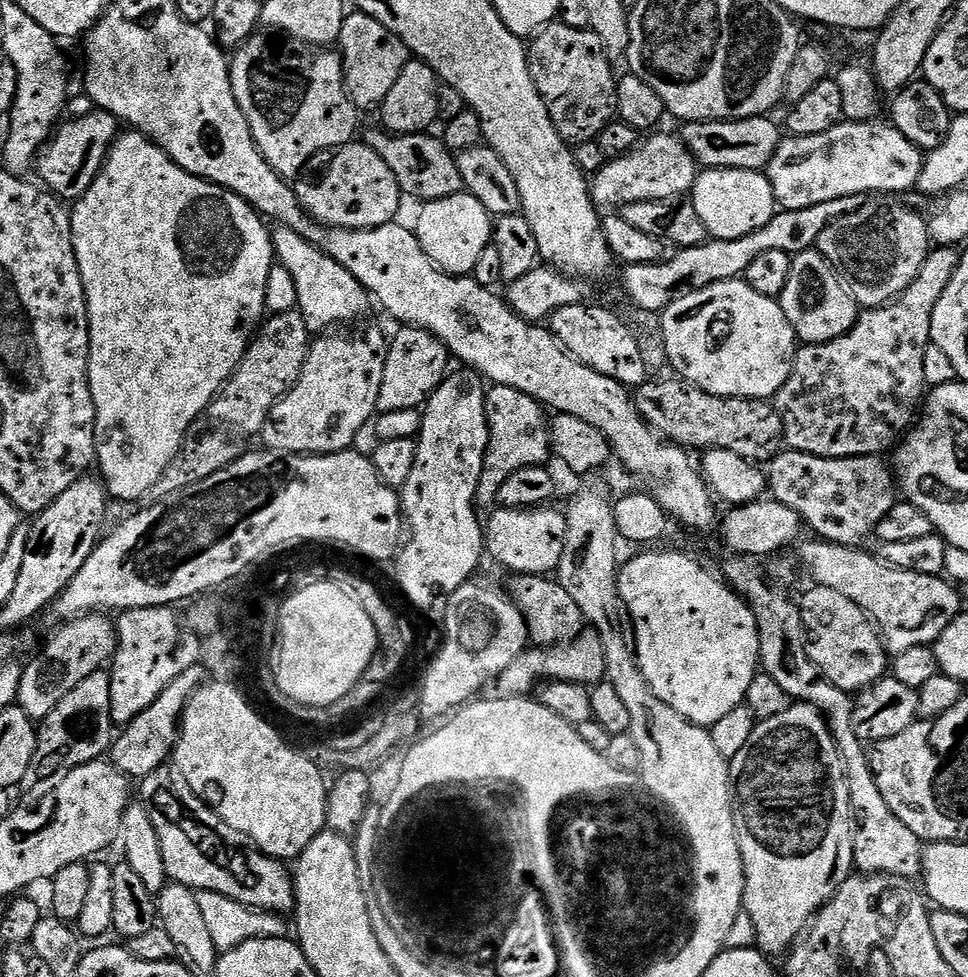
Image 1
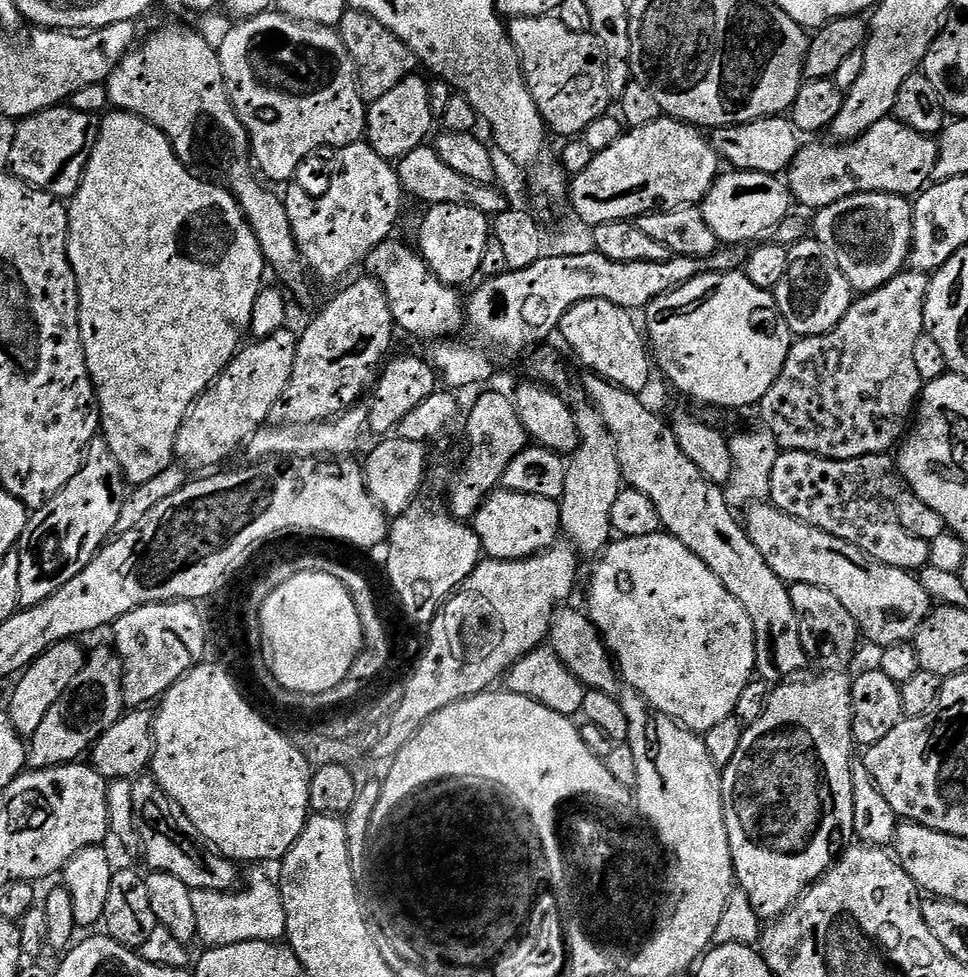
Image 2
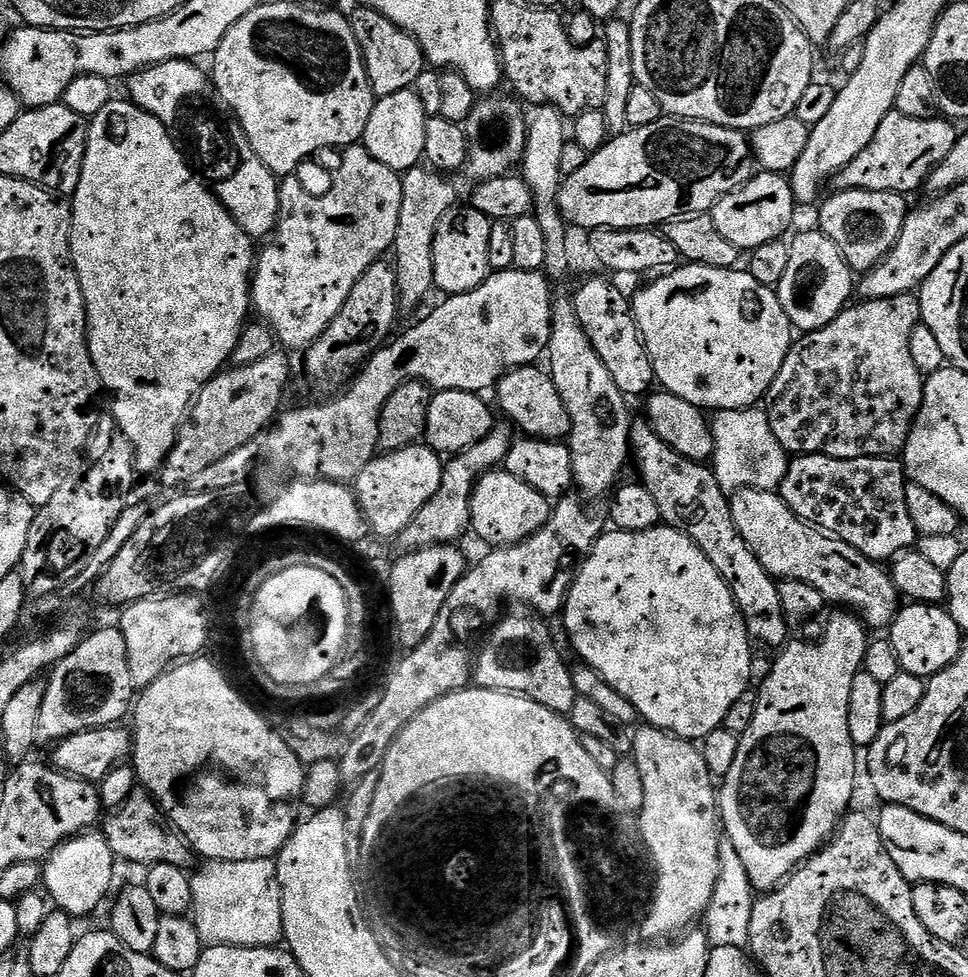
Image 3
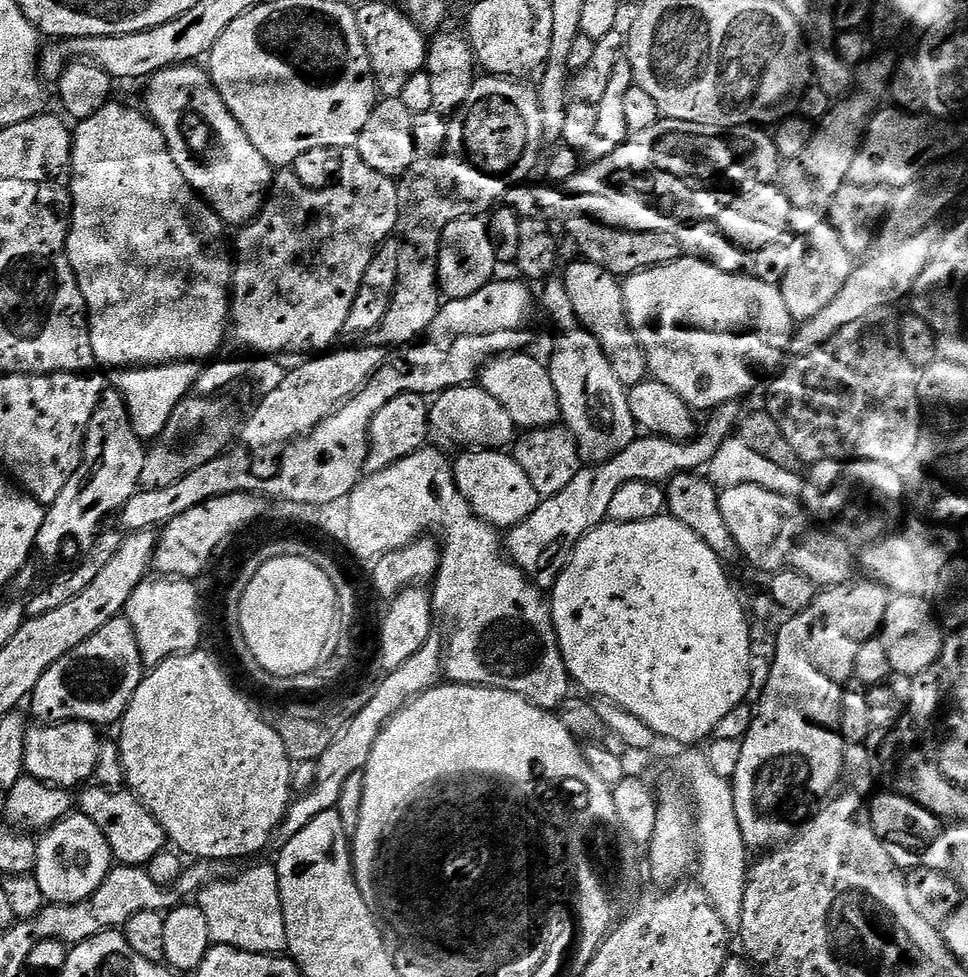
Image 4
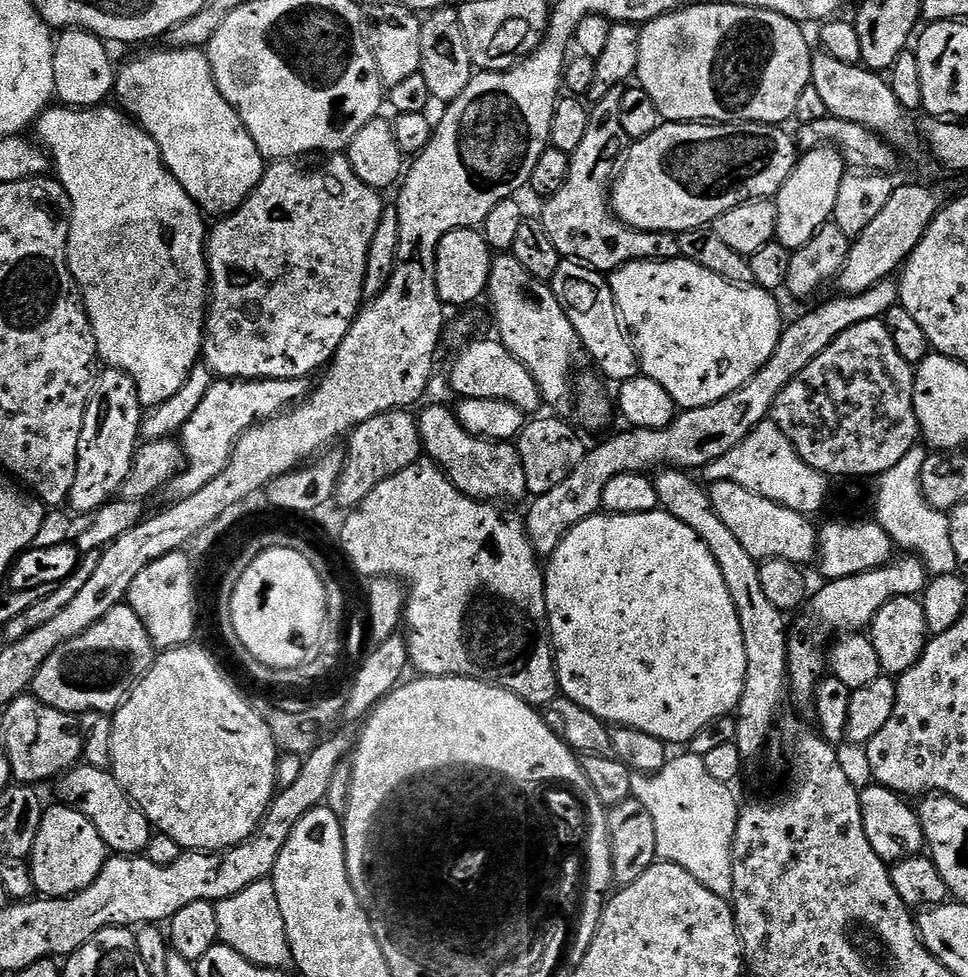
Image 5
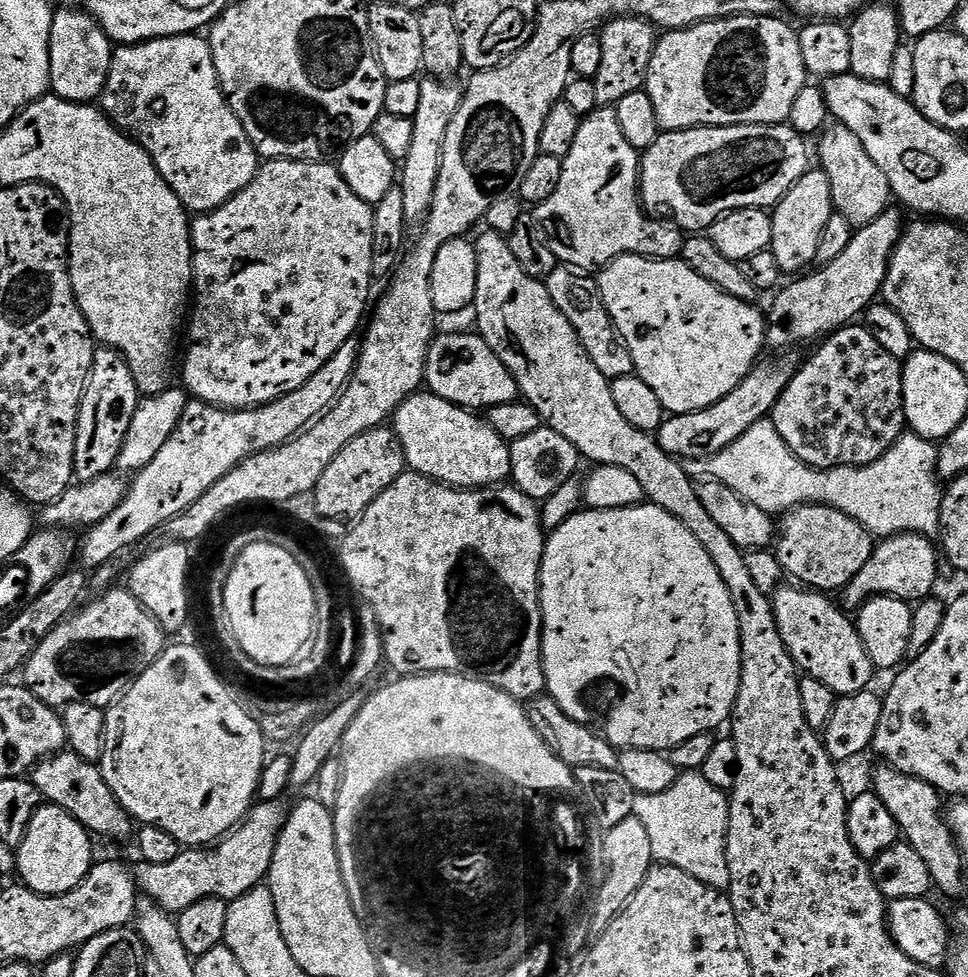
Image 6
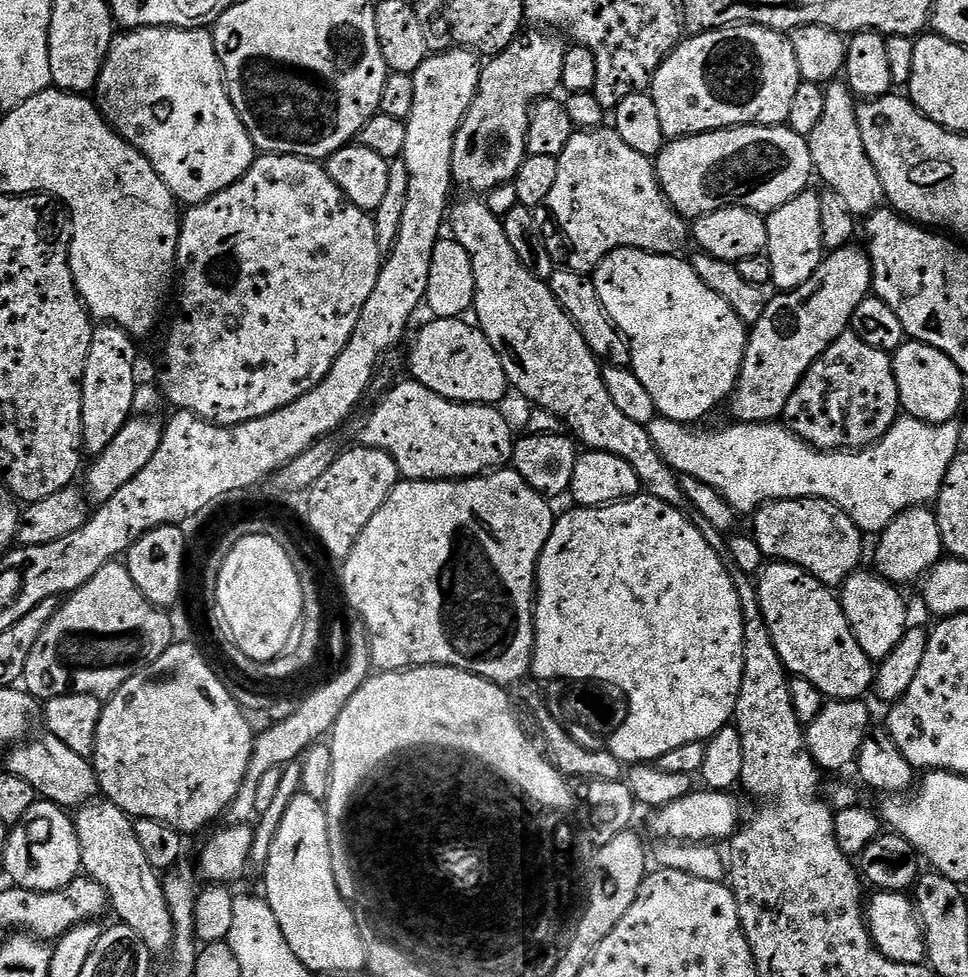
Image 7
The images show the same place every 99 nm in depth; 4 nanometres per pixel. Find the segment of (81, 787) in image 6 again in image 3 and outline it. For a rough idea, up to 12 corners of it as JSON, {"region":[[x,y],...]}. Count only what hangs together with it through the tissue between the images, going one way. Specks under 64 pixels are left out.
{"region":[[136,789],[102,824],[117,861],[182,869],[192,847]]}

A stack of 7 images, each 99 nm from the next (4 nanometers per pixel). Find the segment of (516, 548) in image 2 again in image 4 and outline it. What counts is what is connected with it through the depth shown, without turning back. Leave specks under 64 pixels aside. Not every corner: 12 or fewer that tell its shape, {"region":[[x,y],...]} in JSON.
{"region":[[464,450],[451,465],[473,516],[507,530],[542,497],[515,455]]}

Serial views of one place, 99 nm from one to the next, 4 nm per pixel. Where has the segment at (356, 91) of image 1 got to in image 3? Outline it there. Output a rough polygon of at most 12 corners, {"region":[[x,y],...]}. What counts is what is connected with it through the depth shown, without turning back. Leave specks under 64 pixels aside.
{"region":[[357,6],[354,38],[373,97],[412,88],[420,43],[386,14]]}

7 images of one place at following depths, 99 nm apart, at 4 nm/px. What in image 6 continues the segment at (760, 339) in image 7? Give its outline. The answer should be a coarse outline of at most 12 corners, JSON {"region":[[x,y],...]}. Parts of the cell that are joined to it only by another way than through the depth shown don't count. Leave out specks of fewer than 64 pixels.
{"region":[[883,212],[766,308],[780,350],[851,325],[881,295],[906,220]]}

